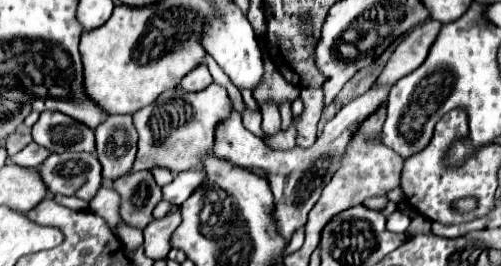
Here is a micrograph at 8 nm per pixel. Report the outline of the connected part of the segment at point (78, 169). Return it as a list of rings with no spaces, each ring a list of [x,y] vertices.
[[[93,152],[51,154],[41,164],[41,178],[51,194],[77,196],[91,202],[101,188],[101,164]]]

